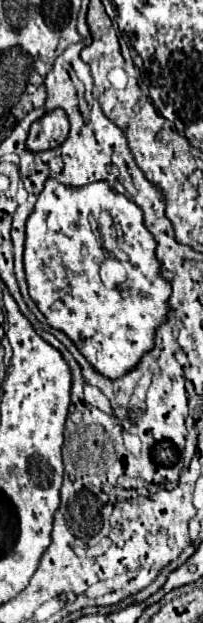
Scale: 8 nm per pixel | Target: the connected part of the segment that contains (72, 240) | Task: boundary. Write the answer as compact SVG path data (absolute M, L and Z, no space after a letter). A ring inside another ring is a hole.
M49 178L43 192L37 198L35 210L31 212L25 228L25 274L29 284L29 296L37 304L37 308L45 314L47 322L65 332L75 346L87 356L91 366L107 378L119 378L127 374L141 356L151 350L155 328L163 324L167 318L167 296L171 294L169 284L159 276L159 262L155 260L155 240L143 224L143 212L135 206L127 196L111 192L107 182L95 182L83 188L67 188L57 180ZM101 210L113 210L111 214L121 224L121 250L129 257L124 266L127 269L129 294L121 294L117 288L105 288L99 280L101 274L97 272L97 256L99 256L99 238L95 236L91 224L97 223Z

